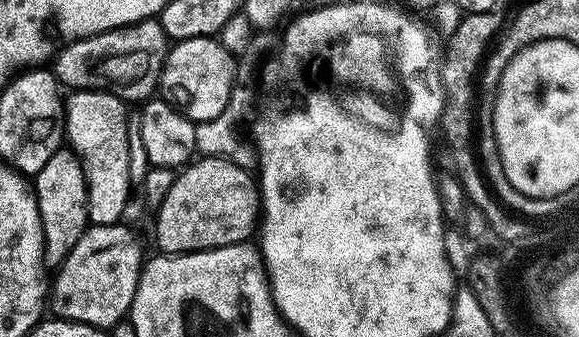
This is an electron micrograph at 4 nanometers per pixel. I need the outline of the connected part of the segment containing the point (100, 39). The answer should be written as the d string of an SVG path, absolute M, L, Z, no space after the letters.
M160 18L144 19L126 27L116 27L86 39L66 43L51 60L51 70L62 88L73 91L112 91L120 99L145 101L158 90L161 70L171 40Z

